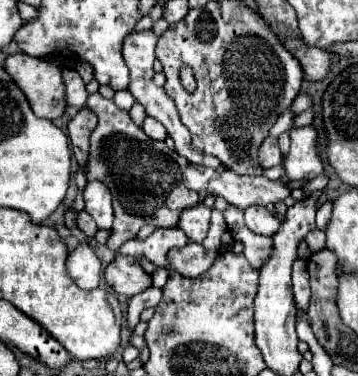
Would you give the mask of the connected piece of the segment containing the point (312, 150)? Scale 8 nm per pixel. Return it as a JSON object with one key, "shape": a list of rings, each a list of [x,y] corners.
{"shape":[[[291,128],[291,150],[283,160],[289,180],[313,180],[323,172],[323,158],[317,148],[317,128]]]}

